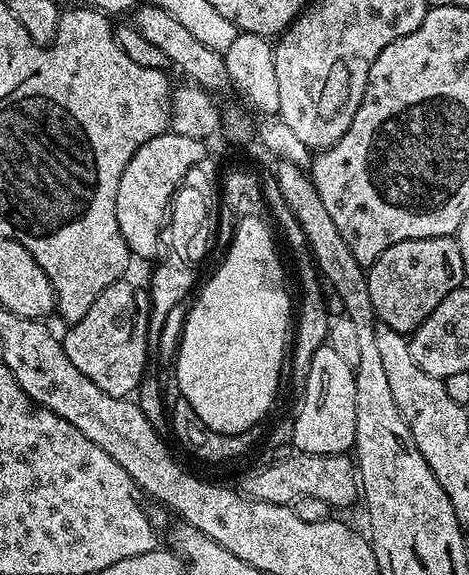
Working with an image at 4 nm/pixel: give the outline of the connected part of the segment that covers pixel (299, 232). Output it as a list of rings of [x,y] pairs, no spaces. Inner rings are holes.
[[[267,178],[262,181],[263,199],[269,205],[269,212],[275,215],[287,244],[291,247],[291,256],[295,259],[295,276],[299,279],[299,296],[297,292],[297,315],[293,320],[293,355],[289,360],[289,376],[295,383],[295,388],[301,390],[309,378],[309,362],[313,362],[313,354],[317,354],[319,348],[327,343],[327,331],[329,330],[330,314],[327,312],[327,298],[325,295],[325,284],[319,275],[319,267],[311,256],[311,248],[307,245],[305,230],[293,216],[293,210],[281,196],[281,186],[277,186],[274,178]],[[295,352],[295,357],[294,356]]]

